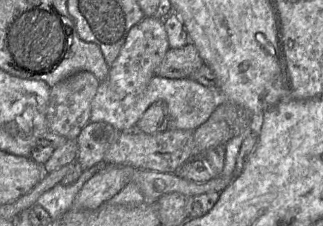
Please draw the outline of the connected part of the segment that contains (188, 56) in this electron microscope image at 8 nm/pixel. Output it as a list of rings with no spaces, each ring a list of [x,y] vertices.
[[[189,43],[182,48],[169,48],[161,64],[155,70],[155,75],[174,79],[191,78],[203,64],[204,61],[196,47]]]

